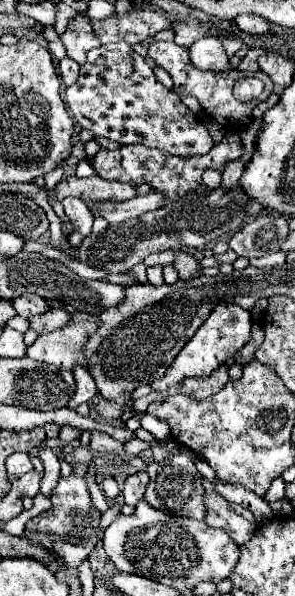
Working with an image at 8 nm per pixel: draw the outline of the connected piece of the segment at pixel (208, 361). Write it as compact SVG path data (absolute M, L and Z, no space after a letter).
M221 302L211 310L211 314L201 324L201 328L195 332L195 336L177 354L177 358L173 360L167 374L161 380L153 382L151 388L165 390L165 388L173 386L175 382L183 380L185 376L209 376L219 364L223 364L229 356L233 356L249 340L251 340L251 314L233 302Z

